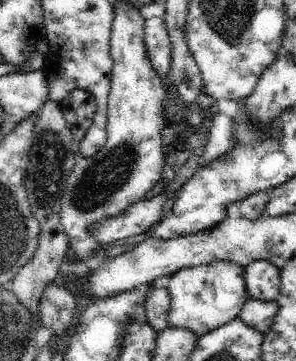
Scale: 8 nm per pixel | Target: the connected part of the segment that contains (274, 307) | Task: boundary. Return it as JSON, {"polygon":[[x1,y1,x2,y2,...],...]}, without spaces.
{"polygon":[[249,297,240,310,239,320,254,328,261,334,267,334,275,322,275,316,279,312,277,301,263,301]]}

